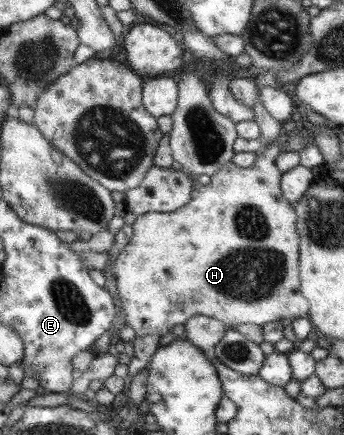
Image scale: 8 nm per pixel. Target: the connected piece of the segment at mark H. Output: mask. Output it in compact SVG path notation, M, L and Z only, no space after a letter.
M259 96L257 97L257 102L254 104L254 107L252 107L254 119L253 122L258 126L259 129L259 140L261 141L261 146L259 146L258 151L255 153L255 162L249 167L249 168L240 168L235 167L235 165L232 162L226 162L225 164L222 164L220 168L212 174L212 177L210 177L210 182L206 185L200 185L196 182L194 182L192 186L192 192L190 194L190 200L182 206L182 208L178 208L178 210L174 210L174 212L146 212L144 214L136 216L134 222L132 222L132 236L130 236L130 241L128 242L127 246L124 246L122 248L122 252L118 253L118 257L116 257L116 261L114 261L113 266L113 275L115 278L116 288L117 288L117 295L120 299L120 305L123 309L124 313L124 322L132 330L134 331L135 336L141 336L143 337L146 334L158 334L159 336L162 336L164 333L168 333L169 330L176 324L183 325L191 316L194 315L202 315L207 316L208 318L216 319L227 327L232 327L236 324L255 324L256 326L261 327L263 324L268 324L268 322L272 321L278 321L280 318L288 318L288 320L296 319L298 317L307 317L308 316L308 302L306 302L306 299L302 294L300 294L299 291L299 274L298 274L298 252L299 252L299 237L296 233L296 217L294 214L294 209L292 208L292 204L289 203L282 195L281 190L279 187L279 181L281 178L281 173L276 167L275 161L276 158L279 156L279 152L283 149L281 149L281 144L277 142L277 139L280 135L280 128L281 124L278 123L276 120L273 120L268 114L267 111L262 107L262 104L259 102Z

